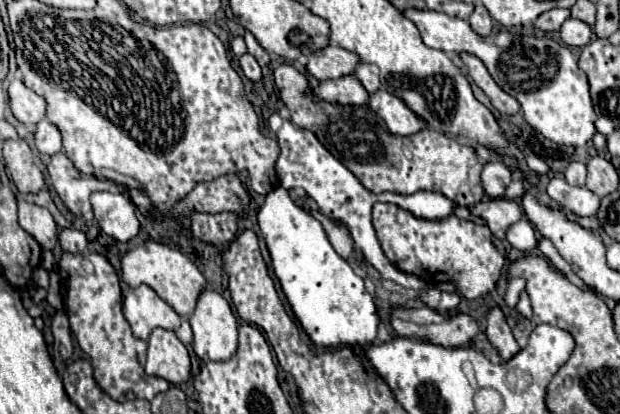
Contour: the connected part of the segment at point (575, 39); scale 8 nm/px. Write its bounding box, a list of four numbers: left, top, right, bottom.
[561,17,593,47]

